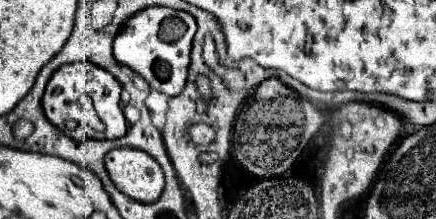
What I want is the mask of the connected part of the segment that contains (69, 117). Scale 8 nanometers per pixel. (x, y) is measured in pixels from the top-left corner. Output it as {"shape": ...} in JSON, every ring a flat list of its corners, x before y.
{"shape":[[74,62,60,66,46,84,42,108,46,118,74,140,116,140,126,134,128,122,120,106,120,82,106,70,90,62]]}

